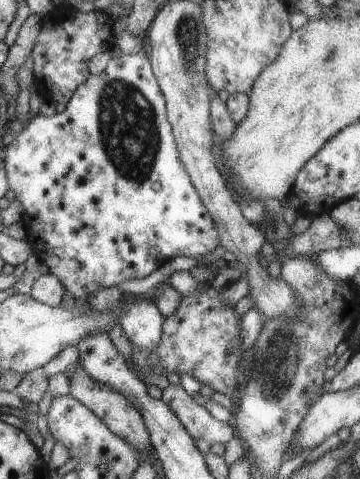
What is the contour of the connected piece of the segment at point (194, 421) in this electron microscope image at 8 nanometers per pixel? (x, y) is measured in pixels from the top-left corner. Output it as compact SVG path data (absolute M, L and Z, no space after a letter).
M170 381L170 384L161 390L159 399L167 404L167 407L176 415L180 424L192 438L202 438L208 445L215 442L225 445L235 434L235 430L231 425L213 418L203 405L198 405L191 396L186 394L180 385L172 385Z

